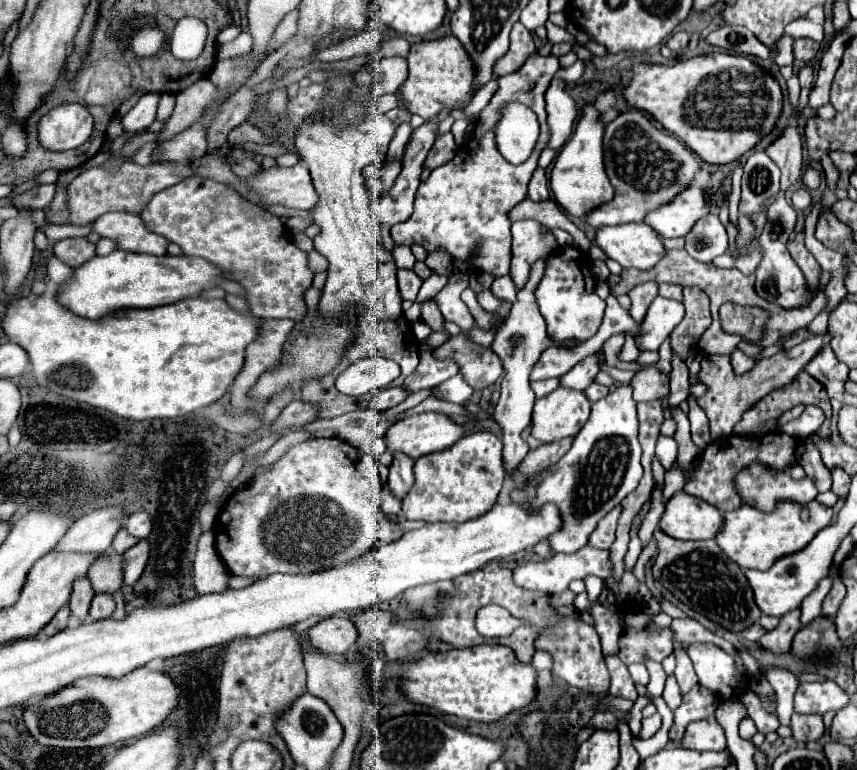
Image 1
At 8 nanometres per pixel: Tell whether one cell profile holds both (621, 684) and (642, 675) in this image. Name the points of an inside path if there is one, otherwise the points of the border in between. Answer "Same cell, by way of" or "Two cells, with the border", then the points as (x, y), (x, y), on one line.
Two cells, with the border (627, 665), (628, 672), (630, 673), (630, 676), (632, 677), (632, 680), (634, 680), (635, 684)

